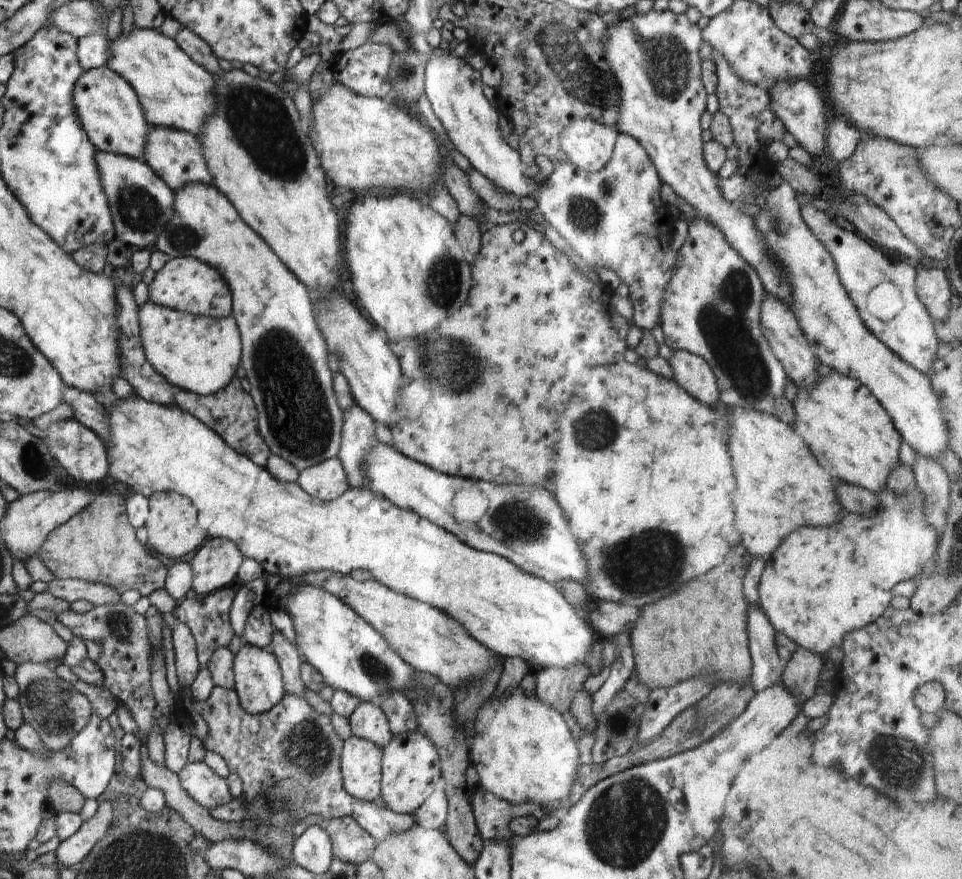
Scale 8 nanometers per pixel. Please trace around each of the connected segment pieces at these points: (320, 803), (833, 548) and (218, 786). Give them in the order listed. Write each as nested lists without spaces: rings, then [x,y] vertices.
[[[215,686],[197,710],[209,728],[205,748],[222,756],[229,772],[238,775],[246,801],[252,801],[270,785],[294,779],[305,788],[303,809],[306,814],[320,814],[325,822],[350,817],[376,841],[405,831],[416,823],[412,814],[395,813],[346,792],[341,773],[343,740],[336,735],[330,716],[314,710],[303,698],[285,693],[270,710],[253,715],[242,708],[234,689]]]
[[[884,487],[876,494],[879,499],[879,509],[875,515],[854,514],[846,512],[846,509],[841,509],[839,516],[842,516],[842,520],[837,520],[833,525],[825,527],[801,526],[795,528],[789,535],[786,535],[786,538],[782,540],[782,544],[779,544],[778,548],[765,559],[765,567],[758,585],[759,605],[769,618],[770,624],[775,628],[775,632],[788,636],[790,640],[796,642],[798,647],[805,648],[821,656],[822,654],[828,654],[833,646],[841,646],[842,639],[847,632],[872,624],[891,605],[893,597],[890,590],[892,590],[893,586],[896,586],[902,580],[915,579],[918,574],[922,574],[922,570],[930,558],[933,558],[937,550],[939,532],[937,528],[927,523],[924,494],[918,488],[914,488],[909,493],[904,494],[895,493],[888,487]]]
[[[186,761],[177,772],[182,788],[204,808],[234,800],[226,779],[217,775],[204,761]]]

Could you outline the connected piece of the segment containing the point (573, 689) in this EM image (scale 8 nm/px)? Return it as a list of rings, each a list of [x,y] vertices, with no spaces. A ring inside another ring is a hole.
[[[586,663],[566,668],[545,666],[535,673],[536,688],[533,693],[563,713],[569,710],[575,694],[583,688],[582,684],[591,674]]]

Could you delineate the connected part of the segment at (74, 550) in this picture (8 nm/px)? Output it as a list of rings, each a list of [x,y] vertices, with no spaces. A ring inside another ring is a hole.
[[[116,494],[98,496],[84,511],[77,512],[48,535],[36,554],[56,579],[100,583],[115,588],[120,594],[134,589],[141,596],[165,588],[166,565],[138,542],[128,517],[128,505]]]

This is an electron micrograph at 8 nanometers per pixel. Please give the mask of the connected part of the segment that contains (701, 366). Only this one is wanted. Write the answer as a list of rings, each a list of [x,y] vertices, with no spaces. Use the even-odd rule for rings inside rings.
[[[676,349],[667,361],[673,372],[673,380],[690,396],[697,398],[700,404],[706,404],[706,406],[718,404],[717,378],[710,365],[701,356]]]

